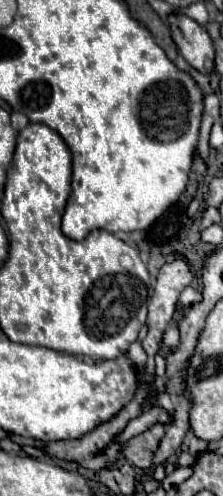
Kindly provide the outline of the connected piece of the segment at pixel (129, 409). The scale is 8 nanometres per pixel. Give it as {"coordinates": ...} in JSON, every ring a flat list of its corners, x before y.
{"coordinates":[[141,387,135,395,135,399,131,403,127,403,113,419,101,423,99,427,95,427,91,433,87,433,85,437,81,439,67,439,67,441,55,441,55,443,47,443,47,453,55,459,67,459,67,461,75,461,79,463,81,467,87,467,87,469,93,469,93,471,99,471,99,469,105,469,105,467,111,467,113,465,113,459,119,455,119,447,121,445,113,445,111,443,111,437,117,435,133,417,141,415,141,401,145,399,147,395,147,387]]}

